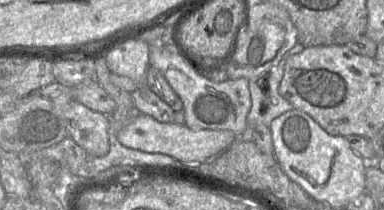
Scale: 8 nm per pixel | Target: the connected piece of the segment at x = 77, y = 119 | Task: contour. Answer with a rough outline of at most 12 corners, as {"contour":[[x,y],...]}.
{"contour":[[73,100],[62,112],[93,156],[109,151],[109,117]]}

